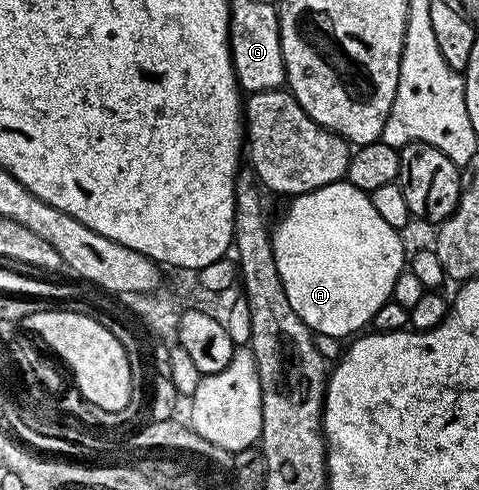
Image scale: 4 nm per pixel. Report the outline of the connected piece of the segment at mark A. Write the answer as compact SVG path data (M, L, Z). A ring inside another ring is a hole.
M346 179L329 183L317 191L292 196L290 201L291 206L284 211L279 226L274 226L271 238L285 295L289 295L293 311L297 311L316 334L350 338L371 325L371 317L389 300L399 274L404 272L405 255L403 259L400 230L389 227L373 207L370 196L350 185Z

